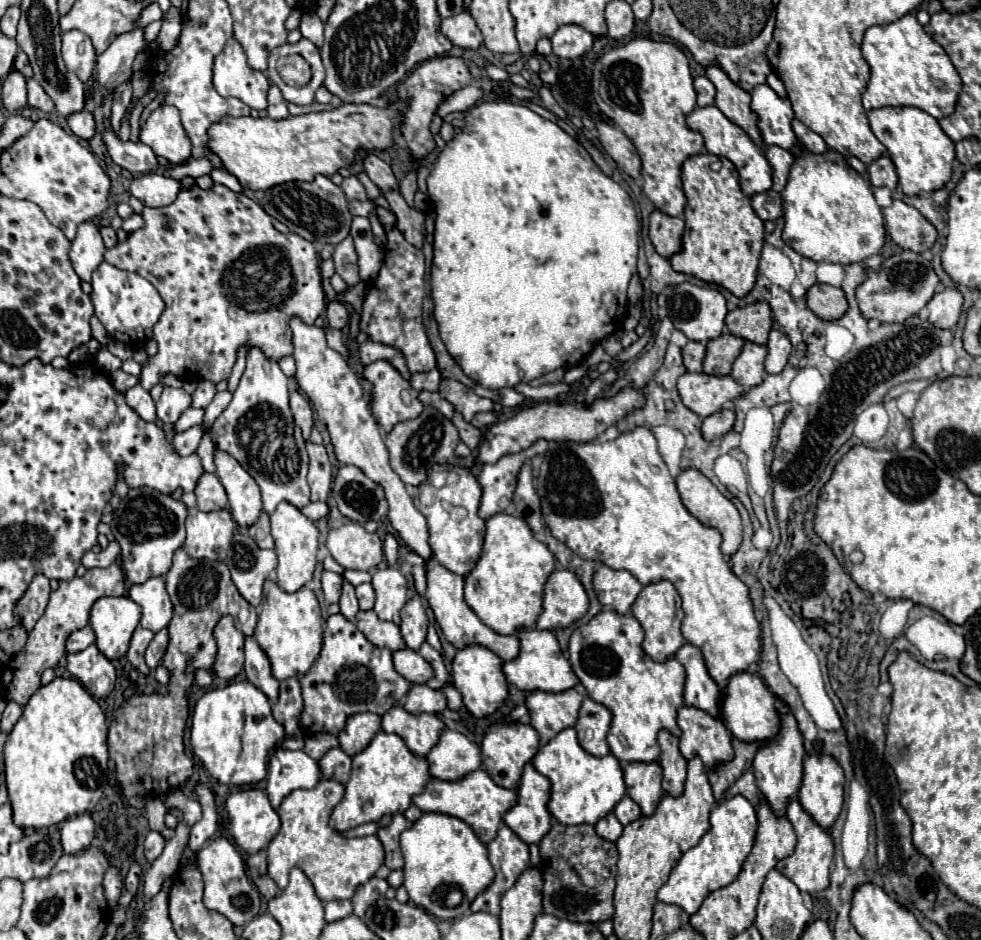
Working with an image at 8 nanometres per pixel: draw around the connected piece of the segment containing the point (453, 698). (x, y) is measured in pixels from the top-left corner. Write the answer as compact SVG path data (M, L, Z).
M446 686L444 688L444 696L448 700L448 708L450 710L460 710L462 708L462 696L454 686Z

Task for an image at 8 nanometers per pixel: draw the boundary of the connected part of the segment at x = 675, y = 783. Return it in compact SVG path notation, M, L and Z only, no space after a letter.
M660 730L658 746L662 750L658 760L662 766L662 788L666 794L680 796L686 780L686 758L678 750L678 738L668 730Z

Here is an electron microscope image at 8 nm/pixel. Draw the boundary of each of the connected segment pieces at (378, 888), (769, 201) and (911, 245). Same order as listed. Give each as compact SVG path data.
M370 878L368 882L360 884L352 896L352 906L354 906L354 914L362 916L366 912L366 908L370 904L374 904L384 892L388 890L388 882L382 878Z
M766 190L762 194L752 196L752 208L758 218L762 220L776 220L782 216L782 202L780 194L774 190Z
M894 200L884 208L884 222L890 238L904 250L926 252L936 242L936 228L914 208L902 200Z

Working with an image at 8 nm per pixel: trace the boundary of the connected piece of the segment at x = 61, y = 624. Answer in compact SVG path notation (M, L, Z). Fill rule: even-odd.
M112 564L108 568L90 568L82 578L72 578L66 582L60 582L60 588L50 594L48 608L44 616L36 622L34 630L28 636L28 644L20 654L16 654L8 668L2 672L2 688L6 692L6 700L12 700L20 706L24 706L30 696L40 688L40 674L46 668L54 668L58 660L64 654L66 638L88 624L90 608L92 604L102 596L124 596L124 574L118 564Z

